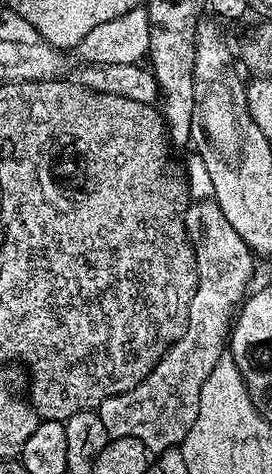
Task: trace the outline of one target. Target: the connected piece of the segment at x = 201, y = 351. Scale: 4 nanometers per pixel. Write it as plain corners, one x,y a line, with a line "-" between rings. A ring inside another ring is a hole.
204,200
197,206
200,206
196,210
196,222
200,225
200,239
198,237
195,239
194,249
198,282
194,300
190,304
190,320
186,332
160,357
158,364
148,373
146,380
142,380
142,384
138,384
130,392
110,396
101,404
98,411
102,424
106,424
109,439
142,440
142,444
149,452
179,447
183,443
186,432
190,432
190,428
198,416
198,400
202,392
202,384
206,382
206,376
210,376
210,372
214,370
220,357
225,355
234,315
249,289
248,281
252,278
254,255
247,243
242,240
242,236
238,236
238,232
234,232
234,228
230,228
226,216
222,216
215,201

